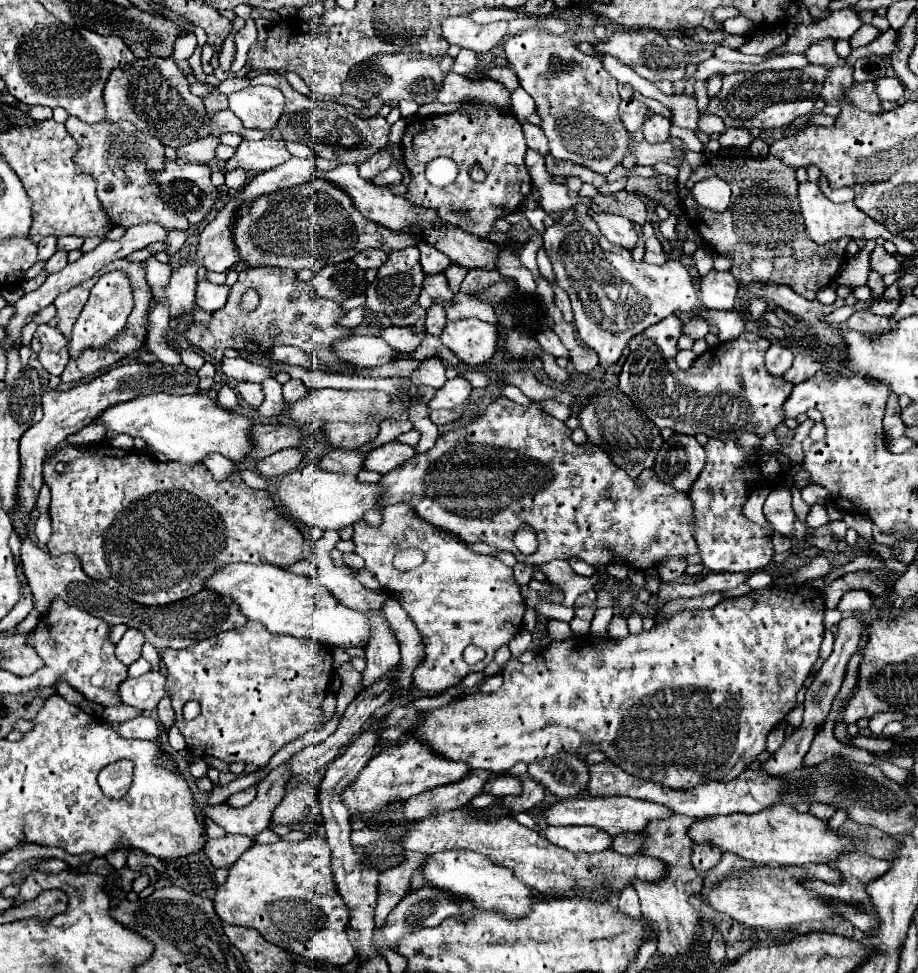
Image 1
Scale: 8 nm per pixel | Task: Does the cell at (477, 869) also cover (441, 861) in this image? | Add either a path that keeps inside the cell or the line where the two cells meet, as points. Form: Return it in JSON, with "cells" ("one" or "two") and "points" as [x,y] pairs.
{"cells":"one","points":[[450,863]]}

